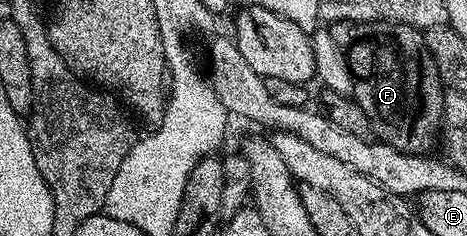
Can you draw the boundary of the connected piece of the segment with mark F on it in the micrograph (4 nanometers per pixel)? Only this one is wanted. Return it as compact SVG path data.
M340 21L329 24L328 30L350 66L355 78L352 97L370 119L373 138L404 153L433 152L440 135L446 91L436 61L426 47L425 34L416 27L385 21Z

